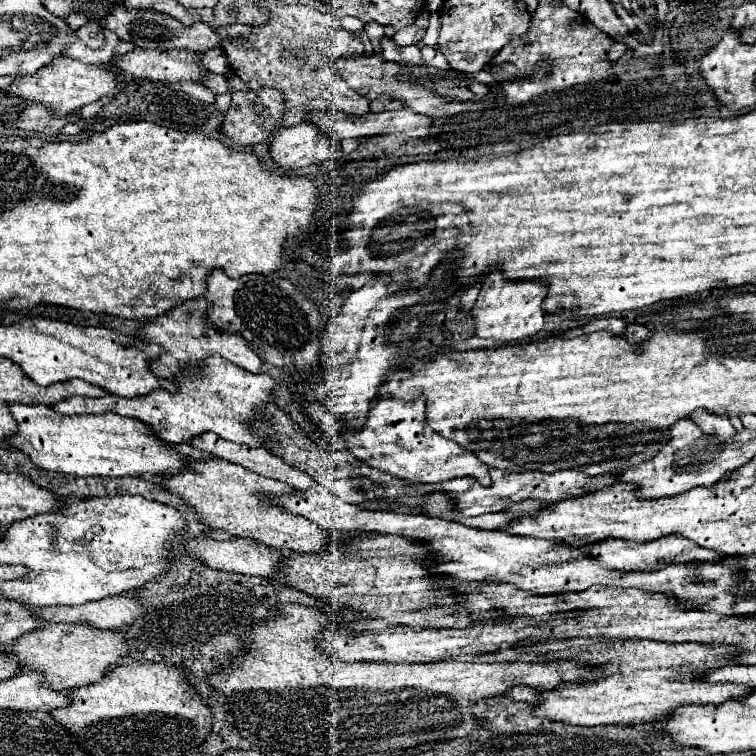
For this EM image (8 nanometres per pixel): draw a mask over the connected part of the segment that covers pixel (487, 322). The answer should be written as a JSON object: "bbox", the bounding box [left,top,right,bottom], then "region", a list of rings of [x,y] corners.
{"bbox":[472,270,548,342],"region":[[[492,270],[486,274],[482,282],[480,296],[472,308],[476,320],[476,336],[480,338],[496,338],[500,342],[522,340],[526,336],[534,336],[542,330],[544,324],[544,310],[542,302],[548,294],[548,286],[536,280],[506,280],[504,272]]]}

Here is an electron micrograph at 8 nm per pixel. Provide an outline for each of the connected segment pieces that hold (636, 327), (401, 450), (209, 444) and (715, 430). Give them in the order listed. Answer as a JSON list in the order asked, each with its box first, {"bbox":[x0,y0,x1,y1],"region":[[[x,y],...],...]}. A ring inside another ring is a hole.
[{"bbox":[624,324,650,342],"region":[[[628,324],[624,336],[626,336],[630,342],[642,342],[642,340],[646,340],[646,336],[650,336],[650,334],[646,332],[646,326],[642,326],[642,324]]]},{"bbox":[342,396,490,484],"region":[[[420,396],[412,402],[398,398],[378,398],[368,410],[364,430],[344,430],[342,438],[348,452],[366,466],[384,470],[392,476],[412,482],[444,482],[458,476],[474,476],[480,484],[490,484],[488,466],[482,464],[470,450],[460,448],[456,442],[442,438],[426,426],[426,398]]]},{"bbox":[190,434,316,490],"region":[[[202,434],[200,438],[196,438],[196,442],[190,442],[190,444],[200,450],[212,452],[214,456],[222,460],[242,464],[244,468],[256,474],[286,482],[298,490],[308,490],[312,484],[316,484],[306,472],[302,472],[296,466],[288,466],[288,462],[284,462],[282,458],[278,458],[266,448],[250,448],[244,444],[232,444],[220,438],[218,434]]]},{"bbox":[690,410,736,440],"region":[[[696,410],[696,414],[690,414],[690,420],[708,436],[714,436],[718,440],[728,440],[736,436],[736,430],[728,418],[718,418],[714,414],[708,414],[706,410]]]}]

